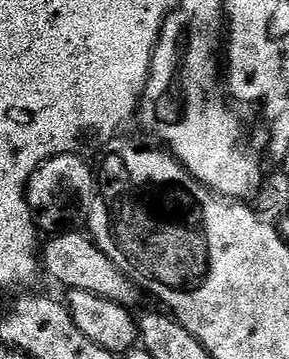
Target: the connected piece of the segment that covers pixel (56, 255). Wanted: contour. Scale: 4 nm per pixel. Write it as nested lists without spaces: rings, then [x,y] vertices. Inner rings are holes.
[[[76,231],[53,234],[52,240],[42,247],[42,269],[56,283],[61,283],[68,291],[85,291],[94,293],[94,297],[106,297],[106,301],[114,301],[129,309],[136,309],[142,298],[142,292],[129,275],[122,273],[106,253],[87,234],[79,235]]]

